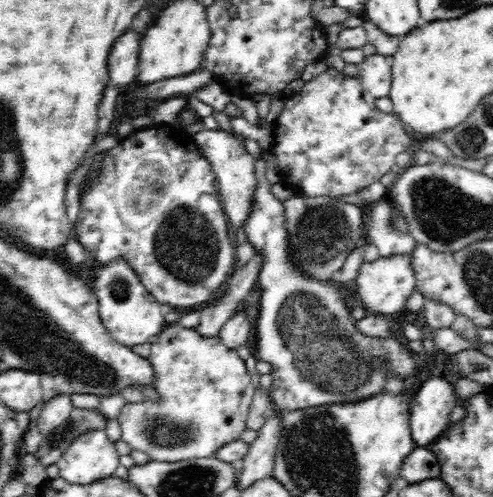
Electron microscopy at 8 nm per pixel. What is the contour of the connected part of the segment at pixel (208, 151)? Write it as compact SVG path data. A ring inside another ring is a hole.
M205 129L194 134L195 142L201 149L202 155L209 161L211 170L215 173L216 183L223 208L233 226L237 226L235 245L238 247L248 241L245 234L246 220L257 204L257 178L255 177L255 162L253 156L247 153L244 140L235 132L228 133L223 129Z

